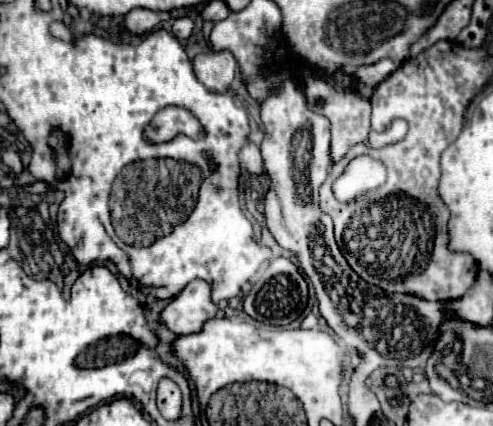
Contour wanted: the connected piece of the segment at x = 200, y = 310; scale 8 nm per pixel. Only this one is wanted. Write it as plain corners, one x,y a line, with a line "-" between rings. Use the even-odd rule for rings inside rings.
193,280
167,304
161,318
171,332
185,336
201,332
201,326
223,312
225,306
225,302
213,302
211,286
205,280

